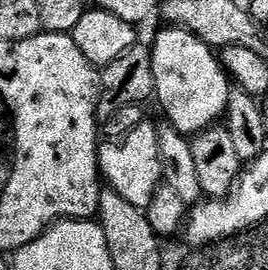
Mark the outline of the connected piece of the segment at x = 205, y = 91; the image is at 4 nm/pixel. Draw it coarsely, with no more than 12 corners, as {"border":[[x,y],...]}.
{"border":[[163,26],[149,47],[154,99],[188,138],[233,87],[201,38]]}

